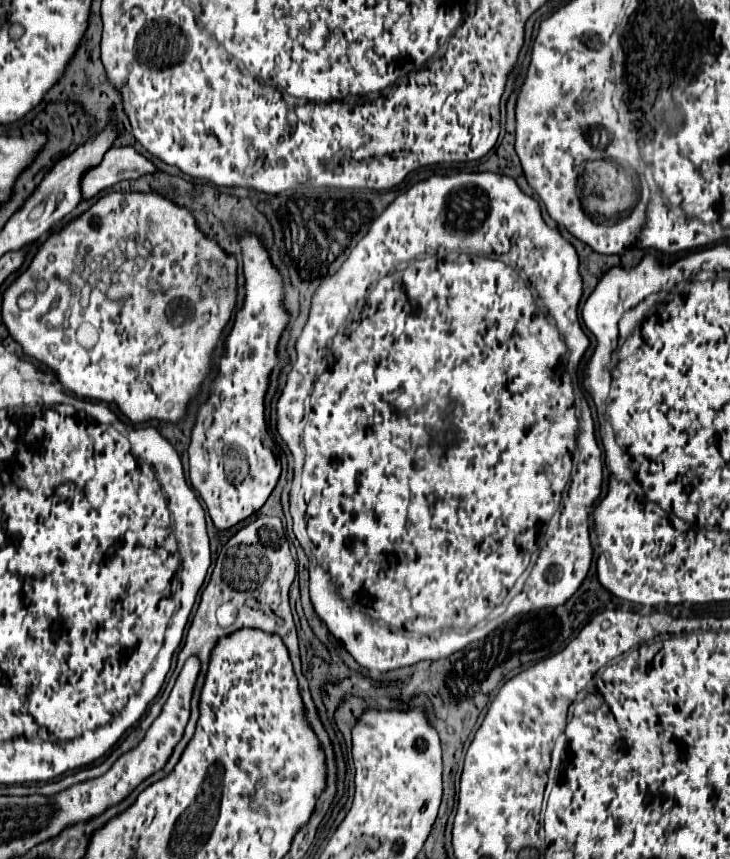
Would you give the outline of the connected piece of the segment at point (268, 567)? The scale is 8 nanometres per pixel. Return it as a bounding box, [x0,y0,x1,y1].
[125,517,311,741]

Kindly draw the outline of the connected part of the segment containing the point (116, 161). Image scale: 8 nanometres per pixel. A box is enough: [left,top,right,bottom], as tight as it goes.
[81,147,155,199]

